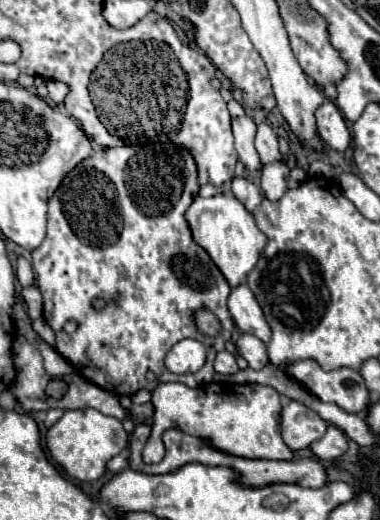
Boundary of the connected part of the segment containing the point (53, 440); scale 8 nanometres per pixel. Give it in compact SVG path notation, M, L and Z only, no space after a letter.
M93 408L87 410L65 410L57 424L47 430L45 444L53 460L75 480L93 482L105 472L109 458L127 448L127 432L123 430L121 420L105 416Z

